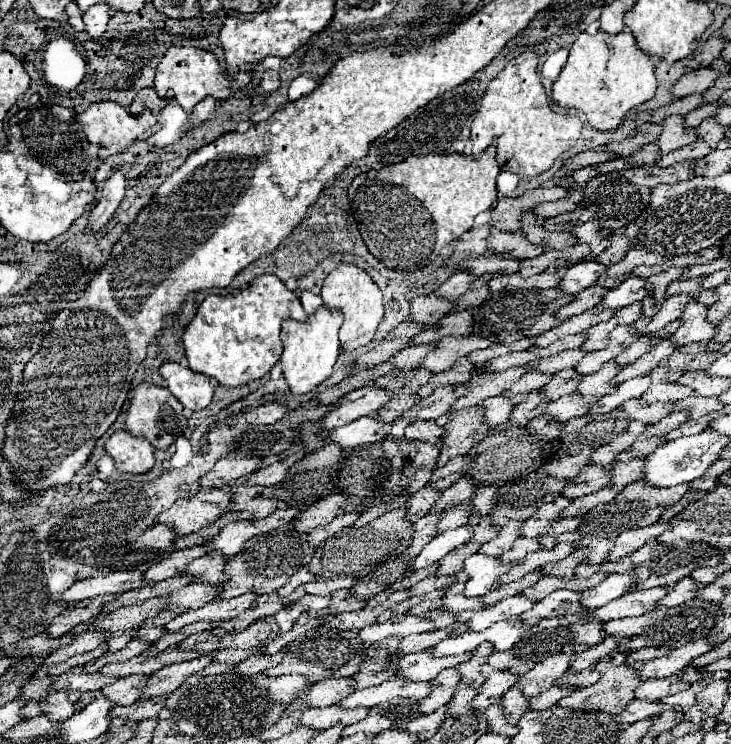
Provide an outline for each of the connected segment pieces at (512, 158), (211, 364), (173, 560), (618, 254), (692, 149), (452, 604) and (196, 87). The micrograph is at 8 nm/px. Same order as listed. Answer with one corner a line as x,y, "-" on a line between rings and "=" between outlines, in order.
523,52
513,58
503,72
489,82
471,126
473,156
479,158
489,146
495,146
499,168
513,172
519,178
537,178
551,170
553,162
573,148
579,136
581,120
577,114
549,102
537,76
537,54
533,52
=
273,274
259,276
247,290
241,290
235,296
207,296
183,334
189,368
209,378
215,378
221,386
243,386
251,380
263,378
271,372
271,368
279,362
282,355
281,322
287,318
305,322
309,316
303,310
299,298
291,290
287,290
287,286
=
193,546
187,550
175,550
169,558
165,558
159,564
153,564
147,572
145,572
145,582
159,582
159,580
167,580
173,576
179,576
185,572
185,568
199,556
205,556
209,550
205,546
=
615,232
609,240
611,240
611,246
609,246
603,254
595,256
597,262
607,264
607,266
609,266
609,264
615,264
615,262
619,262
619,260
623,260
625,254
627,254
627,250
631,248
631,242
629,242
629,238
627,238
623,232
=
697,140
685,148
679,148
675,152
669,152
665,156
661,156
661,160
657,162
657,166
671,166
675,162
683,162
683,160
699,160
703,156
707,156
711,152
711,146
705,140
=
457,582
449,588
449,592
445,594
445,604
443,604
443,610
449,610
449,612
463,612
463,610
481,610
481,608
487,608
479,598
467,598
463,594
463,588
465,584
463,582
=
171,46
169,52
163,56
155,74
155,90
161,98
167,98
167,94
171,94
187,114
191,114
193,106
207,96
213,96
215,100
223,102
238,91
231,87
229,78
221,72
221,66
211,52
183,46

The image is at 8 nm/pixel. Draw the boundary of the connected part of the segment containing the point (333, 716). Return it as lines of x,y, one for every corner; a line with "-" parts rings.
327,706
327,708
311,708
305,710
305,714
301,716
301,726
305,728
331,728
335,724
353,724
357,720
367,718
369,708
353,708
353,710
345,710
341,706

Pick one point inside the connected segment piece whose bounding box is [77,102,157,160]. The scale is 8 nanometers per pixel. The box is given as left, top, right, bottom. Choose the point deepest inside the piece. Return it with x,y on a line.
105,123

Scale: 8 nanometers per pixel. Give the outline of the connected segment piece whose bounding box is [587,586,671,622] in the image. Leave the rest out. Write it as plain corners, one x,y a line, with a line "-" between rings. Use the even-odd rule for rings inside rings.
669,586
663,588
651,588
651,590
635,590
613,604
605,604
603,608
589,612
587,618
599,618
599,620
615,620
615,618
625,618
625,616
643,616
651,610
657,608
657,602
669,594

